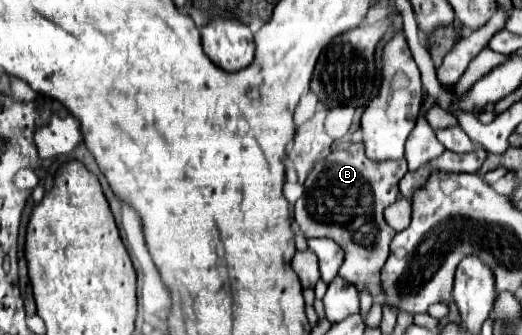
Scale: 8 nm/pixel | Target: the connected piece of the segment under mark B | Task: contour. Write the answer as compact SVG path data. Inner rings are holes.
M352 144L346 150L330 152L318 162L304 182L304 194L294 204L294 222L304 230L306 238L328 236L346 252L340 276L352 282L358 290L370 290L374 300L382 300L380 270L388 260L390 242L396 230L382 216L384 208L398 200L398 182L408 172L406 160L374 162L366 156L364 144Z

